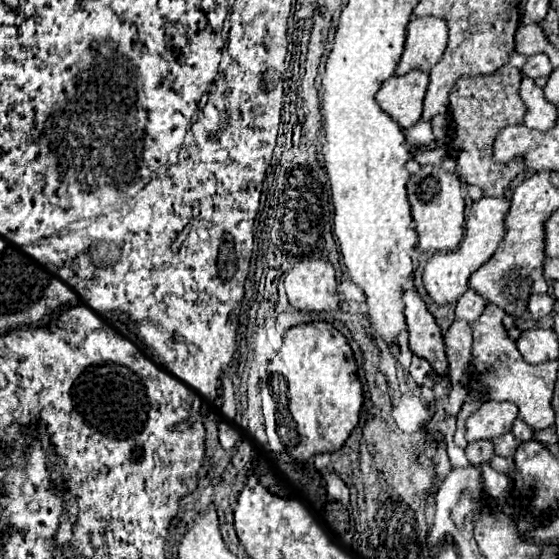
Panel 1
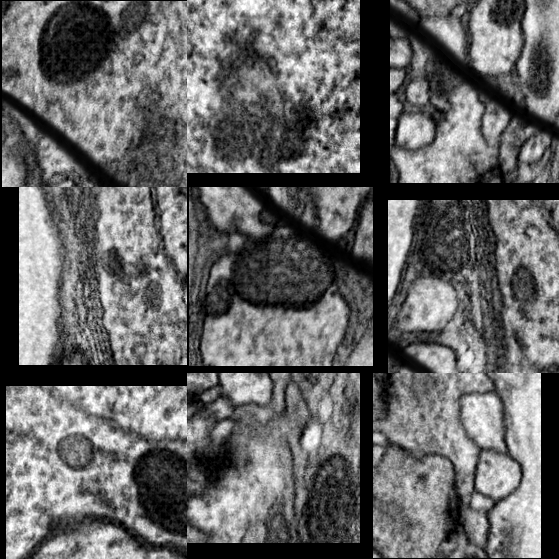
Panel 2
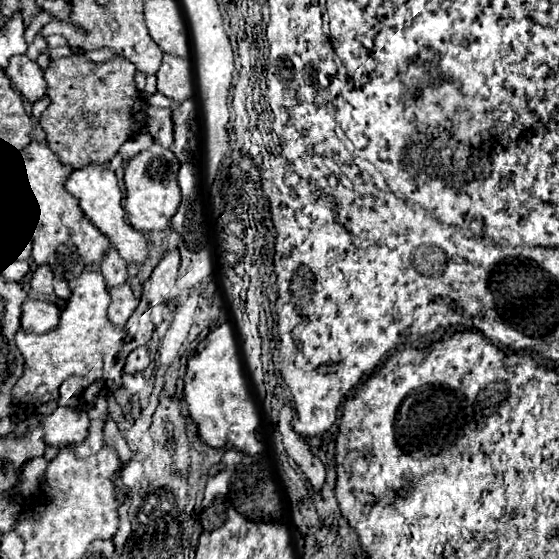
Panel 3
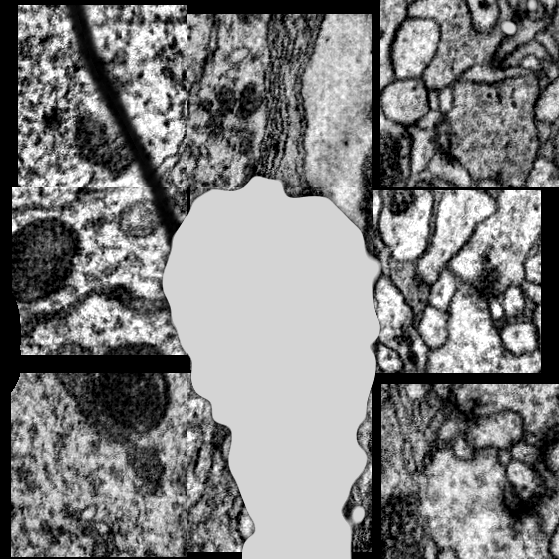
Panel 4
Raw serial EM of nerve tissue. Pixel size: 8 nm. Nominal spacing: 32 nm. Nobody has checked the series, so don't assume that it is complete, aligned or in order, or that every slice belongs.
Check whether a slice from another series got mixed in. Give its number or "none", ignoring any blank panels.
none

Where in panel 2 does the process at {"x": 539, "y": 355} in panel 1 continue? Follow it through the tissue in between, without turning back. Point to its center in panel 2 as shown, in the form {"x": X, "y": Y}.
{"x": 413, "y": 132}

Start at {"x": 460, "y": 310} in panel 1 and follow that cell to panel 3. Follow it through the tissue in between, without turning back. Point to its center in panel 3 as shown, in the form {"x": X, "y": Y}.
{"x": 113, "y": 269}

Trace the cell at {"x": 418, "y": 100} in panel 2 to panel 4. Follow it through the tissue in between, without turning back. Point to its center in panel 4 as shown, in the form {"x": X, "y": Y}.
{"x": 514, "y": 303}

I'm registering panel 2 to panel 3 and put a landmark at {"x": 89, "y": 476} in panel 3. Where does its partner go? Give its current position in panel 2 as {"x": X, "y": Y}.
{"x": 271, "y": 438}

